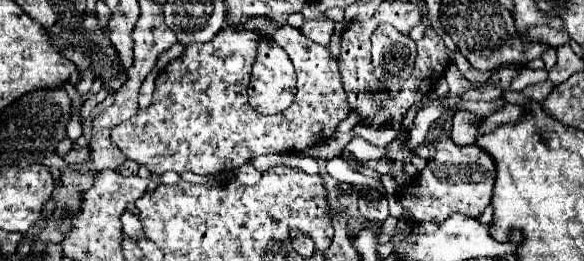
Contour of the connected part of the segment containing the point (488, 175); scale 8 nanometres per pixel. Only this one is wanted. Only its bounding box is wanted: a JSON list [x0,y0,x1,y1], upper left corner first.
[400,127,496,223]

